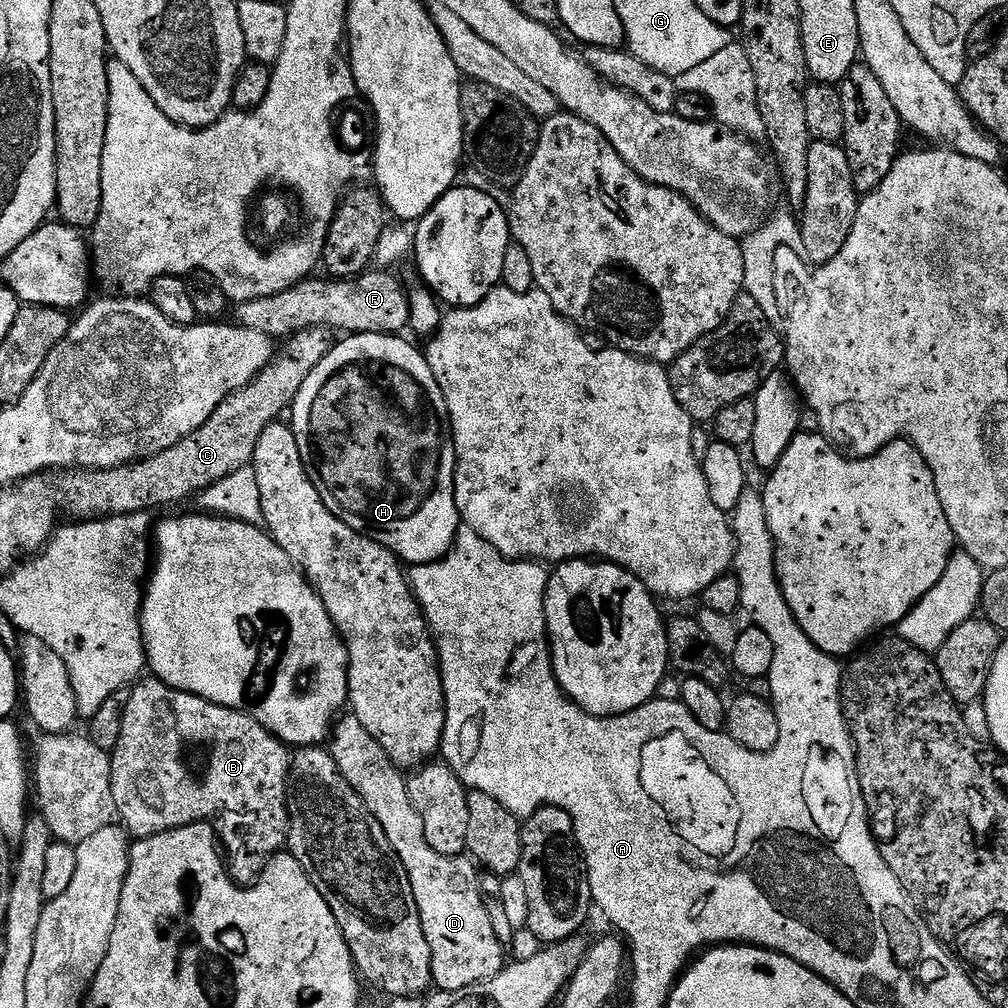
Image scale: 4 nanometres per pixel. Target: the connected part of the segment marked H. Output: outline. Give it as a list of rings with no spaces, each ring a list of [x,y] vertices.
[[[355,334],[349,335],[341,344],[333,343],[328,349],[326,358],[310,370],[310,378],[302,382],[302,390],[298,390],[296,401],[290,409],[290,427],[294,438],[298,442],[298,450],[302,454],[302,462],[306,466],[306,474],[310,482],[318,490],[326,510],[334,514],[346,526],[350,526],[355,532],[363,532],[365,536],[376,540],[384,548],[389,548],[405,565],[434,564],[441,560],[456,541],[456,534],[462,527],[460,511],[456,505],[454,494],[454,478],[456,477],[456,447],[452,441],[452,424],[448,421],[448,407],[446,398],[434,378],[434,374],[428,365],[428,357],[420,352],[412,344],[400,340],[399,335],[383,336],[382,334]]]

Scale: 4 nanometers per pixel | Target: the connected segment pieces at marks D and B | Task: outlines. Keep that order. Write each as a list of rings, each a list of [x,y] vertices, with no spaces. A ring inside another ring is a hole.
[[[344,714],[335,721],[330,733],[330,751],[342,778],[350,782],[366,810],[374,814],[410,878],[422,930],[432,951],[433,985],[439,991],[453,992],[483,980],[492,980],[506,963],[506,948],[494,934],[494,926],[490,926],[477,865],[464,854],[438,854],[438,850],[426,842],[424,817],[414,810],[414,802],[410,802],[405,773],[396,767],[386,750],[370,738],[366,726],[362,726],[356,716]]]
[[[141,679],[131,685],[122,718],[122,734],[112,758],[112,789],[119,823],[133,837],[143,838],[180,828],[185,822],[216,822],[222,816],[220,840],[233,881],[247,886],[260,875],[268,857],[281,851],[288,830],[290,752],[245,712],[224,708],[201,696],[179,692],[163,680]]]

